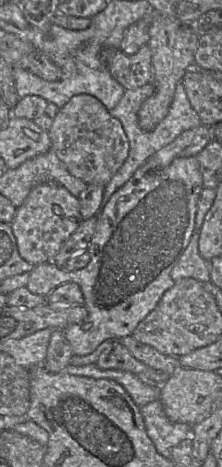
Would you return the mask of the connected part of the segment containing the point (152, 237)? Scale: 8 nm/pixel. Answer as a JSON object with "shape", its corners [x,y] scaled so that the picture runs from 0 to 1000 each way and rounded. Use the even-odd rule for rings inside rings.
{"shape":[[[883,334],[793,338],[757,355],[725,362],[685,366],[626,366],[622,362],[581,388],[572,388],[545,403],[509,413],[509,418],[455,450],[450,458],[441,458],[432,495],[410,510],[410,518],[392,533],[401,540],[405,557],[387,572],[342,580],[302,582],[279,574],[203,561],[144,574],[144,578],[131,582],[126,602],[113,615],[149,630],[212,634],[266,610],[311,604],[342,606],[365,617],[378,636],[378,655],[396,666],[392,681],[365,692],[329,694],[284,707],[288,719],[315,737],[329,758],[360,762],[396,760],[414,756],[473,728],[545,726],[568,719],[595,719],[617,696],[644,683],[653,683],[689,662],[698,662],[734,632],[784,612],[788,604],[770,595],[766,585],[833,537],[874,499],[892,430],[914,403],[914,381]]]}

